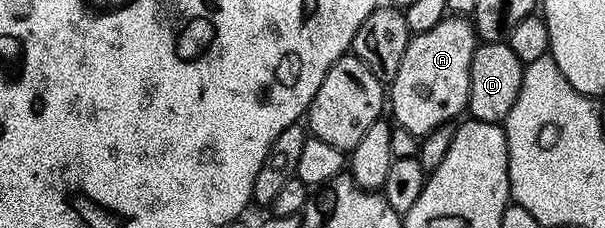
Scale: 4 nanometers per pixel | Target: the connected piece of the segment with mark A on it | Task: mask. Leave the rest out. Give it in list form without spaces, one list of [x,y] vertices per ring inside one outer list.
[[[445,16],[430,32],[411,35],[398,76],[390,83],[390,114],[392,110],[395,125],[423,140],[439,126],[449,125],[451,118],[459,119],[468,105],[470,64],[477,45],[476,27],[464,16]]]

